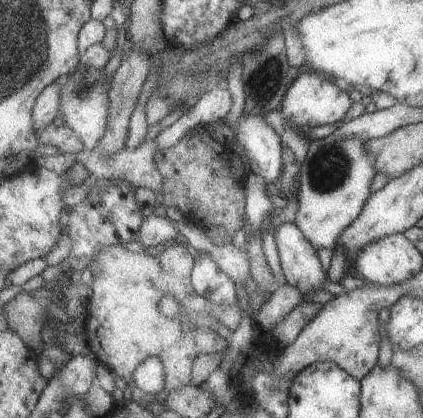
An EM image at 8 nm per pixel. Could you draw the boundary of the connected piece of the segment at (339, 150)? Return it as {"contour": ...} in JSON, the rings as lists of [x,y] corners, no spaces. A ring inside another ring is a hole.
{"contour":[[[336,134],[310,142],[304,161],[301,163],[298,211],[295,224],[303,236],[318,250],[326,248],[334,251],[338,236],[351,224],[364,209],[364,204],[373,194],[372,180],[377,173],[375,155],[367,148],[368,140],[348,136],[339,138]]]}

